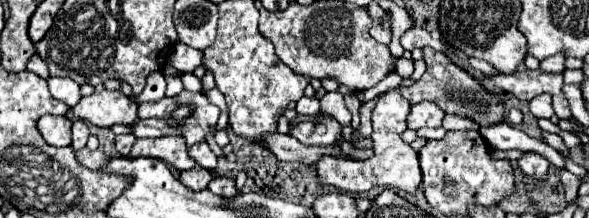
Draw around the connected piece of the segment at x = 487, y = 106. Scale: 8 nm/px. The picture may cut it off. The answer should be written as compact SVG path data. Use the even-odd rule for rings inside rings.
M424 47L424 61L428 65L422 79L418 79L414 85L400 89L400 95L408 99L410 103L422 103L432 101L436 103L444 113L458 113L468 115L470 119L478 121L482 127L490 123L504 121L504 103L498 101L494 95L490 95L486 89L482 89L466 71L462 71L458 65L454 65L444 53L438 53L430 47Z

